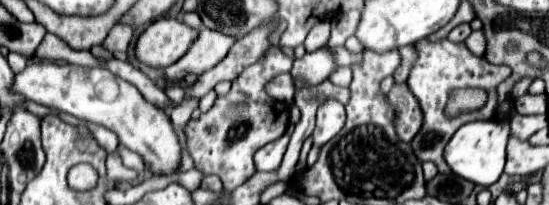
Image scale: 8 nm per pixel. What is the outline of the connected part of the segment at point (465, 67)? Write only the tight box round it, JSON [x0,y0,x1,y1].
[408,40,510,174]

